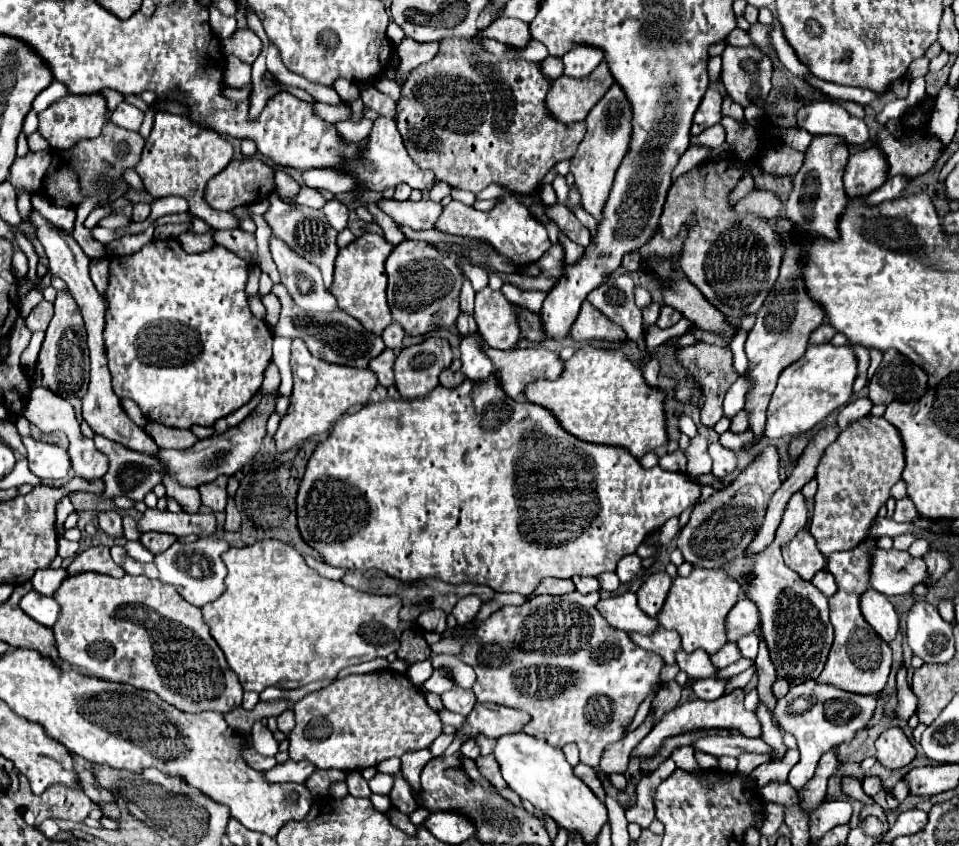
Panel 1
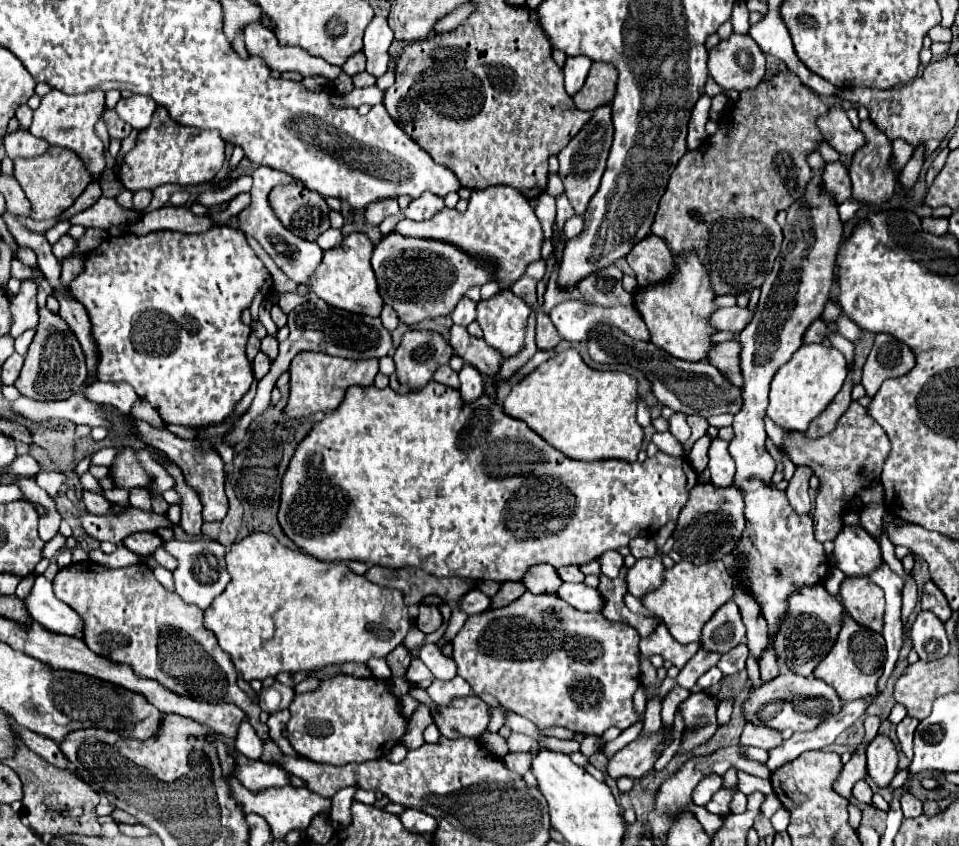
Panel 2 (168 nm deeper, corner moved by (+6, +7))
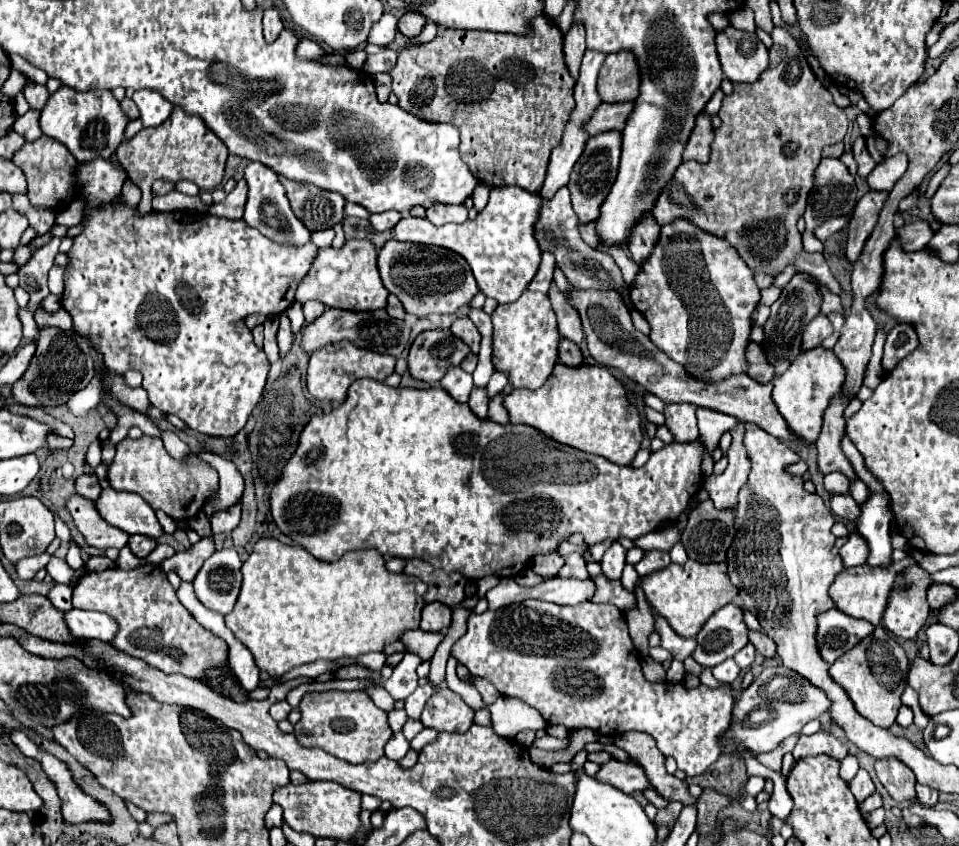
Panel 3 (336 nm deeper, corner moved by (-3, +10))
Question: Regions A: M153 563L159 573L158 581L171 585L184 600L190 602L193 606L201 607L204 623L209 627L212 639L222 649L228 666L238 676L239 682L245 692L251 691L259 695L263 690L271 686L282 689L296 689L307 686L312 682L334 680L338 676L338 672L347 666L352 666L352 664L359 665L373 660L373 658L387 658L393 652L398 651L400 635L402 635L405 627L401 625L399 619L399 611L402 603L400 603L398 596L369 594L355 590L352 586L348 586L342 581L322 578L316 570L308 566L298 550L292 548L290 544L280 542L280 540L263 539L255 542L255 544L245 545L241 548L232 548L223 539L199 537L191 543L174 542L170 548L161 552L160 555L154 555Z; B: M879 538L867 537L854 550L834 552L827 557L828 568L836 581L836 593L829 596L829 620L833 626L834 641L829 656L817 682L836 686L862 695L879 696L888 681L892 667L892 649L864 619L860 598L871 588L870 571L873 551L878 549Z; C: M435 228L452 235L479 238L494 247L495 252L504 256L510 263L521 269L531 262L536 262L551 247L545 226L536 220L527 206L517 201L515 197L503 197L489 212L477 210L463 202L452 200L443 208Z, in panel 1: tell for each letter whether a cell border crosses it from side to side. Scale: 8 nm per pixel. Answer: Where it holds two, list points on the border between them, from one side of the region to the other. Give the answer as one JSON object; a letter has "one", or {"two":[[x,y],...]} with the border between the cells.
{"A":{"two":[[229,547],[220,555],[226,568],[223,580],[224,589],[215,599],[201,607]]},"B":"one","C":"one"}

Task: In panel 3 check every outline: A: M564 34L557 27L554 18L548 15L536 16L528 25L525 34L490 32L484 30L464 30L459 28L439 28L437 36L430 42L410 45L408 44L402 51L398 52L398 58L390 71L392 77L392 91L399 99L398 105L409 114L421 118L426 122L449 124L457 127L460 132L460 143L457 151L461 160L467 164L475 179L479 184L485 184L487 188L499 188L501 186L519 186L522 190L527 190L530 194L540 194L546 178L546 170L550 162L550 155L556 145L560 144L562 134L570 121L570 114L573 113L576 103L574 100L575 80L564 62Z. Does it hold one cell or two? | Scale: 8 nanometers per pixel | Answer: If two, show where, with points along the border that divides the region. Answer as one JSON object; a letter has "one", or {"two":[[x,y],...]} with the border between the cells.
{"A":"one"}

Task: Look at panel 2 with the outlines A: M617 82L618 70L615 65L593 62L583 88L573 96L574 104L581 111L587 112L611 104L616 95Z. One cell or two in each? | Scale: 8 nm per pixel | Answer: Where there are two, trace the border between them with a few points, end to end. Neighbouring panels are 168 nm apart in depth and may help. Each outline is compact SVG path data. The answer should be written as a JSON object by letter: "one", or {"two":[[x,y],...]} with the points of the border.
{"A":"one"}

